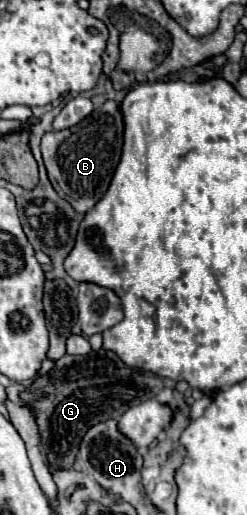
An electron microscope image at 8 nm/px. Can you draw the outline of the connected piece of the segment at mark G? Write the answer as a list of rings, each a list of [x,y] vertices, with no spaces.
[[[90,351],[88,355],[64,355],[54,361],[48,375],[34,377],[34,383],[26,385],[20,393],[20,401],[30,407],[40,431],[40,447],[44,463],[56,469],[74,467],[78,443],[86,435],[88,427],[106,421],[120,419],[130,407],[158,395],[166,381],[150,371],[128,367],[114,351]]]

